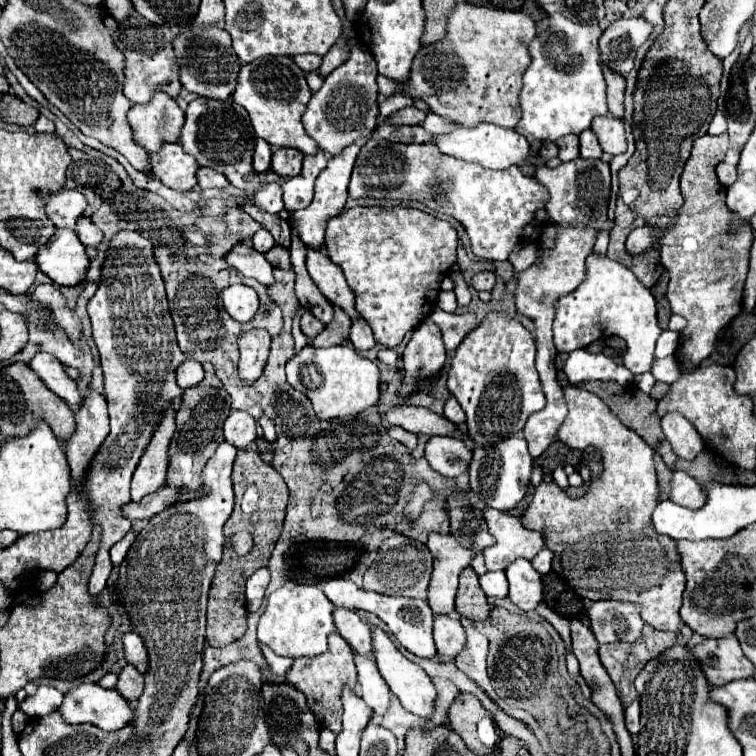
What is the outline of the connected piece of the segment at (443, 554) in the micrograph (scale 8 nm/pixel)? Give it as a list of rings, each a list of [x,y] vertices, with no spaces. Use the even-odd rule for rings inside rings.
[[[429,534],[427,548],[433,554],[433,574],[429,584],[429,606],[433,614],[451,614],[455,610],[457,578],[473,560],[473,552],[463,548],[453,534]]]

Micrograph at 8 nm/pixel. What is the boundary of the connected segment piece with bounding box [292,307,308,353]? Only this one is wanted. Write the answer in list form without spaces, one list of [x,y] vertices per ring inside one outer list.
[[[299,307],[292,324],[292,335],[295,341],[295,353],[298,353],[307,343],[308,338],[303,334],[300,328],[300,318],[303,313],[303,307]]]

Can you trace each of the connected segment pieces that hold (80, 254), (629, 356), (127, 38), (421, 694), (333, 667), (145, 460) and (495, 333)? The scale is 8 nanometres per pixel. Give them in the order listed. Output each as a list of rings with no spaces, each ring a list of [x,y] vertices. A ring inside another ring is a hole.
[[[57,230],[39,250],[35,262],[55,284],[79,286],[85,282],[91,260],[73,230]]]
[[[589,254],[587,258],[587,280],[577,288],[577,292],[565,294],[555,302],[553,320],[553,342],[559,352],[573,352],[577,348],[589,346],[593,340],[619,336],[627,342],[627,352],[623,356],[623,366],[635,376],[649,372],[655,360],[655,342],[661,336],[657,322],[657,308],[653,294],[637,280],[637,276],[619,262],[607,256]]]
[[[133,14],[125,22],[119,24],[115,32],[115,44],[125,54],[125,96],[133,104],[147,104],[153,96],[153,92],[165,92],[171,98],[177,98],[181,92],[179,82],[179,68],[177,68],[177,56],[173,52],[173,38],[175,34],[159,24],[151,24],[139,14]]]
[[[371,628],[373,632],[373,646],[375,646],[375,658],[377,658],[377,668],[383,676],[383,680],[387,682],[389,690],[399,698],[399,702],[403,704],[403,708],[407,708],[409,712],[425,718],[425,720],[431,720],[433,716],[433,710],[435,710],[435,696],[437,696],[437,690],[435,686],[431,684],[431,678],[425,674],[423,668],[419,668],[417,664],[413,664],[411,660],[407,660],[397,648],[395,644],[391,642],[391,638],[381,630],[381,628]]]
[[[333,632],[329,636],[329,648],[325,654],[315,656],[315,658],[297,658],[287,674],[287,682],[299,688],[307,696],[307,704],[311,712],[315,714],[315,718],[321,722],[321,726],[329,728],[335,734],[341,732],[341,714],[343,714],[341,692],[347,684],[355,686],[357,670],[353,664],[353,652],[339,632]]]
[[[171,408],[165,414],[157,432],[153,434],[151,444],[145,450],[145,454],[133,474],[133,482],[131,482],[133,502],[137,502],[143,496],[157,492],[165,486],[165,474],[167,474],[167,462],[169,462],[167,450],[169,450],[173,432],[175,432],[175,410]]]
[[[491,312],[453,352],[447,388],[467,414],[467,434],[477,446],[499,444],[523,430],[527,418],[545,408],[535,370],[535,338],[515,318]]]

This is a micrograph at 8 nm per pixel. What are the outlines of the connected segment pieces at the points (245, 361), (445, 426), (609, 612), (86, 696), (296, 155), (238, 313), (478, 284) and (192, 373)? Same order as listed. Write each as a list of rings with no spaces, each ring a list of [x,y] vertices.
[[[249,328],[239,338],[239,378],[245,382],[253,382],[263,374],[265,360],[269,356],[269,344],[271,336],[267,330],[261,328]]]
[[[399,404],[399,406],[391,406],[389,412],[385,414],[385,420],[393,426],[401,426],[407,432],[413,434],[427,434],[427,436],[449,436],[457,430],[457,426],[453,422],[449,422],[443,416],[433,414],[431,410],[425,408],[417,408],[411,404]]]
[[[599,600],[589,608],[591,630],[599,644],[635,642],[641,636],[645,622],[639,616],[641,608],[631,602]]]
[[[81,684],[65,694],[59,712],[69,724],[89,722],[107,732],[119,730],[135,720],[131,704],[115,688],[109,690],[99,684]]]
[[[279,148],[277,152],[273,152],[271,170],[277,172],[279,176],[299,176],[301,164],[303,164],[301,152],[297,152],[295,148]]]
[[[231,284],[223,290],[225,310],[241,324],[251,322],[259,310],[259,298],[253,288],[245,284]]]
[[[479,272],[479,274],[475,274],[473,276],[473,288],[477,292],[481,292],[481,290],[491,292],[495,288],[495,274],[493,272]]]
[[[187,360],[177,370],[177,384],[181,386],[181,390],[193,388],[195,384],[199,384],[203,380],[203,376],[205,376],[203,366],[197,364],[195,360]]]

